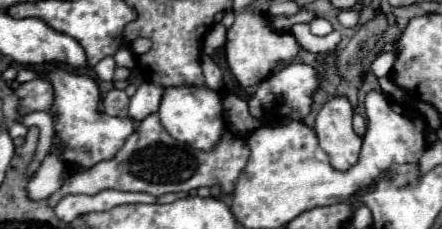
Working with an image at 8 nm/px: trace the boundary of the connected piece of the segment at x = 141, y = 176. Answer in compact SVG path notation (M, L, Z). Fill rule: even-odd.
M150 114L140 122L140 126L134 130L134 134L126 140L126 144L120 148L114 160L100 162L90 170L72 174L60 190L50 194L46 202L50 206L56 206L62 196L68 194L98 194L106 188L122 190L122 192L148 192L154 196L162 196L168 192L186 194L188 190L200 188L200 186L222 186L222 194L230 194L234 190L234 184L246 166L250 156L250 150L246 148L244 140L240 140L234 134L224 134L220 144L212 152L194 150L186 144L176 142L160 124L156 114Z

